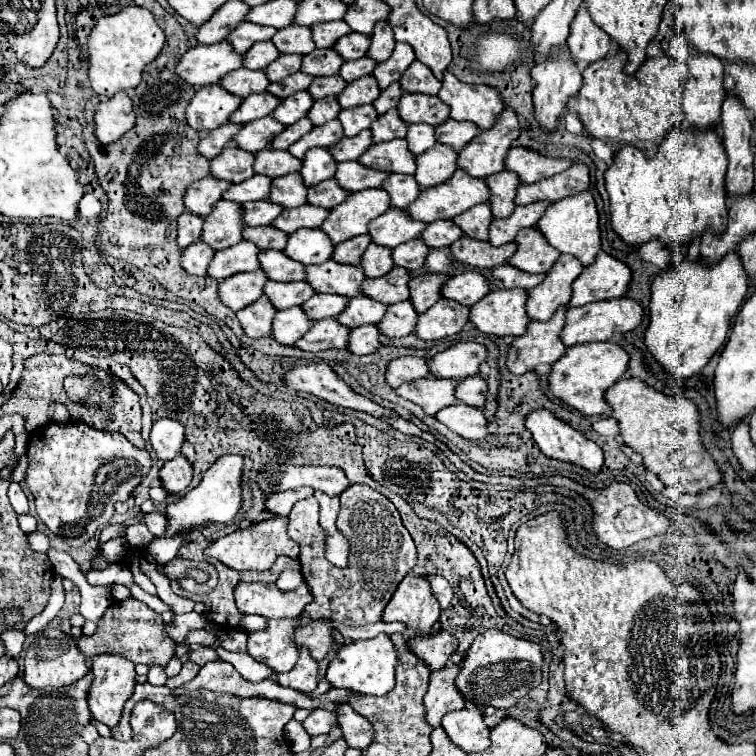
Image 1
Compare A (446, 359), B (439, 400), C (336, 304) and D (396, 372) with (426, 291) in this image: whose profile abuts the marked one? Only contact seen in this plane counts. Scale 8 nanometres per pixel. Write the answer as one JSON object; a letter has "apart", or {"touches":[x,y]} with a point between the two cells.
{"A":"apart","B":"apart","C":"apart","D":"apart"}

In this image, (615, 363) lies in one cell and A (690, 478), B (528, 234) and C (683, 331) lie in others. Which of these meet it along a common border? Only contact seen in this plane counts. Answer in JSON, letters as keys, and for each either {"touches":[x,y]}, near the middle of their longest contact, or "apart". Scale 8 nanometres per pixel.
{"A":{"touches":[606,390]},"B":"apart","C":"apart"}

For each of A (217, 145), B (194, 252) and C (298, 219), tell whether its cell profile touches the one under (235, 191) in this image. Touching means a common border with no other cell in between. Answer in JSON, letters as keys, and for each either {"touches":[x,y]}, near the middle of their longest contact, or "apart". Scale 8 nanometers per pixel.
{"A":"apart","B":"apart","C":"apart"}

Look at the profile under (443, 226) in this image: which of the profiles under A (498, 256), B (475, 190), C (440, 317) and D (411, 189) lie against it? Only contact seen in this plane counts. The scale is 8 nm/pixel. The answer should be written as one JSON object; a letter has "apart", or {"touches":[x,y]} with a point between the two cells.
{"A":{"touches":[455,241]},"B":{"touches":[439,219]},"C":"apart","D":"apart"}

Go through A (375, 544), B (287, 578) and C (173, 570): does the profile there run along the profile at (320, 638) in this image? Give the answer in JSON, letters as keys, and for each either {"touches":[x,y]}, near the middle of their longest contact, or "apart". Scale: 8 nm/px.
{"A":{"touches":[323,618]},"B":"apart","C":"apart"}

